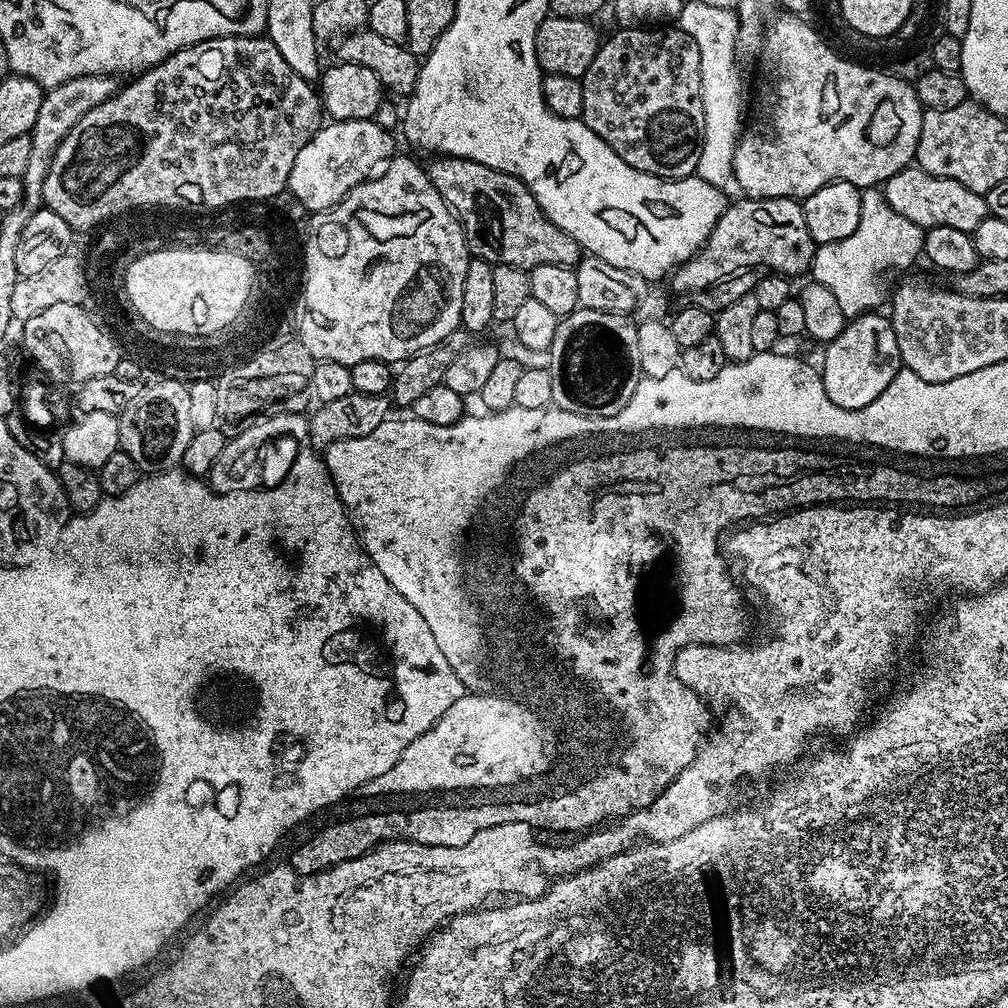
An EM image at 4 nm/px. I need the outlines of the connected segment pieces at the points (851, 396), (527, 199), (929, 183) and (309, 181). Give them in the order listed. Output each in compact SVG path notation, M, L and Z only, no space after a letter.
M873 310L865 312L862 316L851 317L845 323L842 334L838 334L838 338L827 341L825 348L828 349L824 352L824 368L822 367L824 392L840 408L870 406L870 402L874 402L874 398L878 398L878 394L882 394L882 390L886 390L886 386L890 386L890 382L894 382L896 375L902 371L894 326L887 315L879 316L880 314L879 311Z
M441 155L429 160L432 161L426 164L426 171L432 179L434 190L438 190L445 204L455 212L464 231L464 240L475 259L486 260L491 265L505 264L525 270L537 268L539 264L570 268L580 263L582 249L578 241L554 226L554 222L550 222L550 218L538 206L534 194L516 176L499 172L473 160L462 160L457 156Z
M909 166L903 168L898 174L885 180L882 191L886 202L902 214L902 218L910 218L922 229L953 228L959 232L971 234L989 216L988 201L981 193L962 186L962 182L954 182L950 178L938 178L922 171L922 169Z
M375 119L328 122L319 128L314 138L310 138L310 142L306 142L306 146L302 146L302 151L294 161L294 170L290 170L287 187L287 191L292 192L293 198L296 199L293 201L299 207L307 209L312 214L327 212L339 200L344 199L350 189L369 179L393 155L391 138L384 133L383 126L376 123Z

